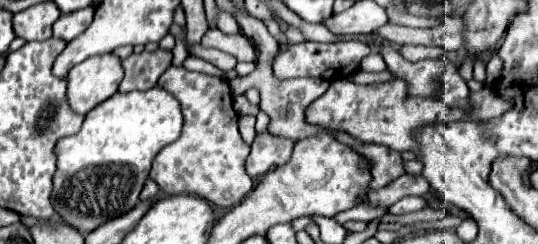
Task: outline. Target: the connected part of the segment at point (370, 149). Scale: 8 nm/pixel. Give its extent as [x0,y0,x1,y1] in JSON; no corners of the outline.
[334,132,404,190]

